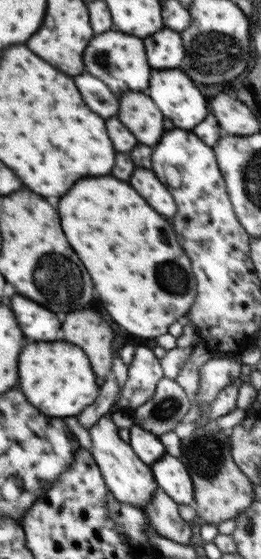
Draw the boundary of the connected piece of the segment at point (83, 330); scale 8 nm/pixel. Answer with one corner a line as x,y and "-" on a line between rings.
76,311
74,315
66,315
64,323
62,341
82,347
82,351
94,359
94,371
98,371
98,377
106,377
112,365
112,327
94,311

